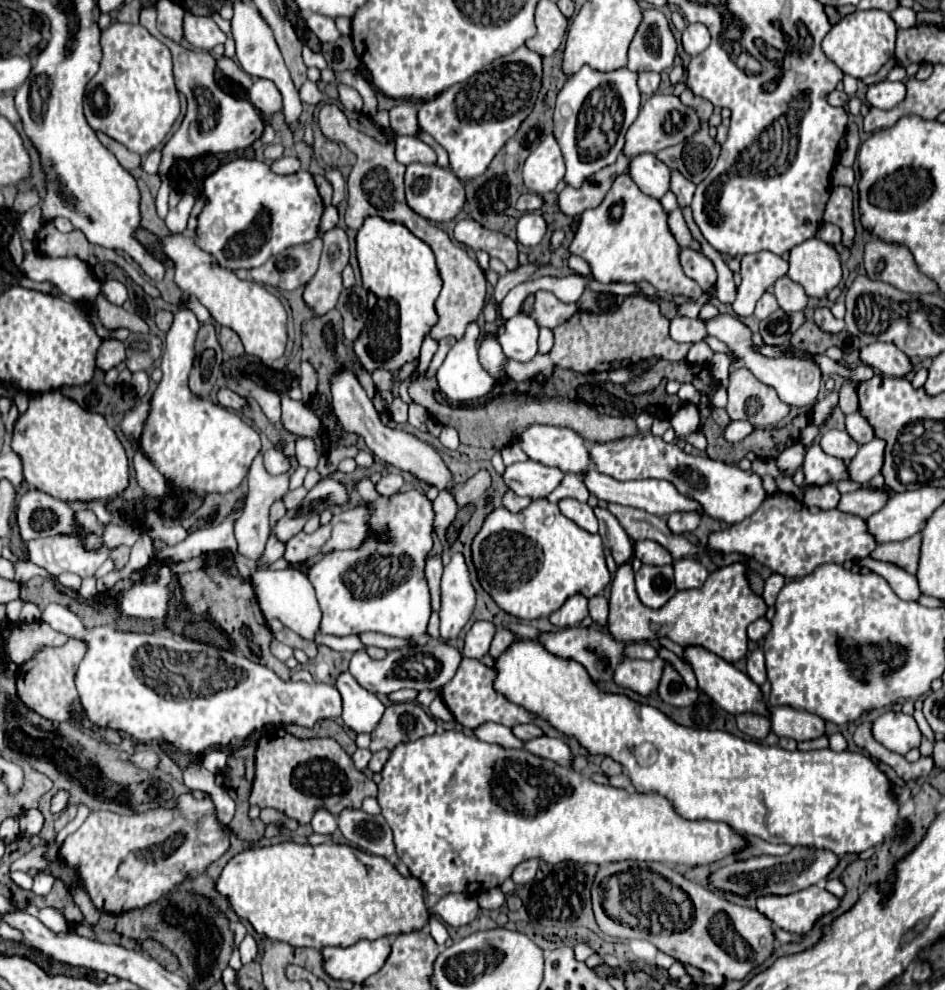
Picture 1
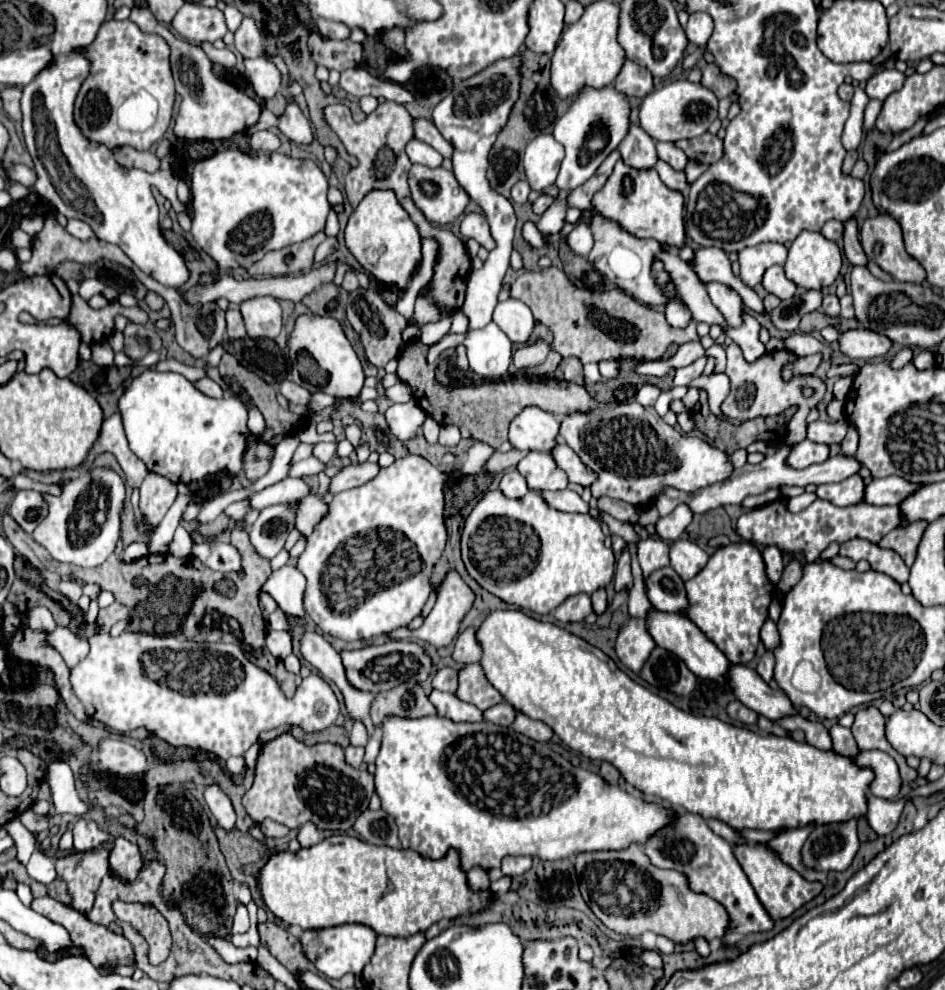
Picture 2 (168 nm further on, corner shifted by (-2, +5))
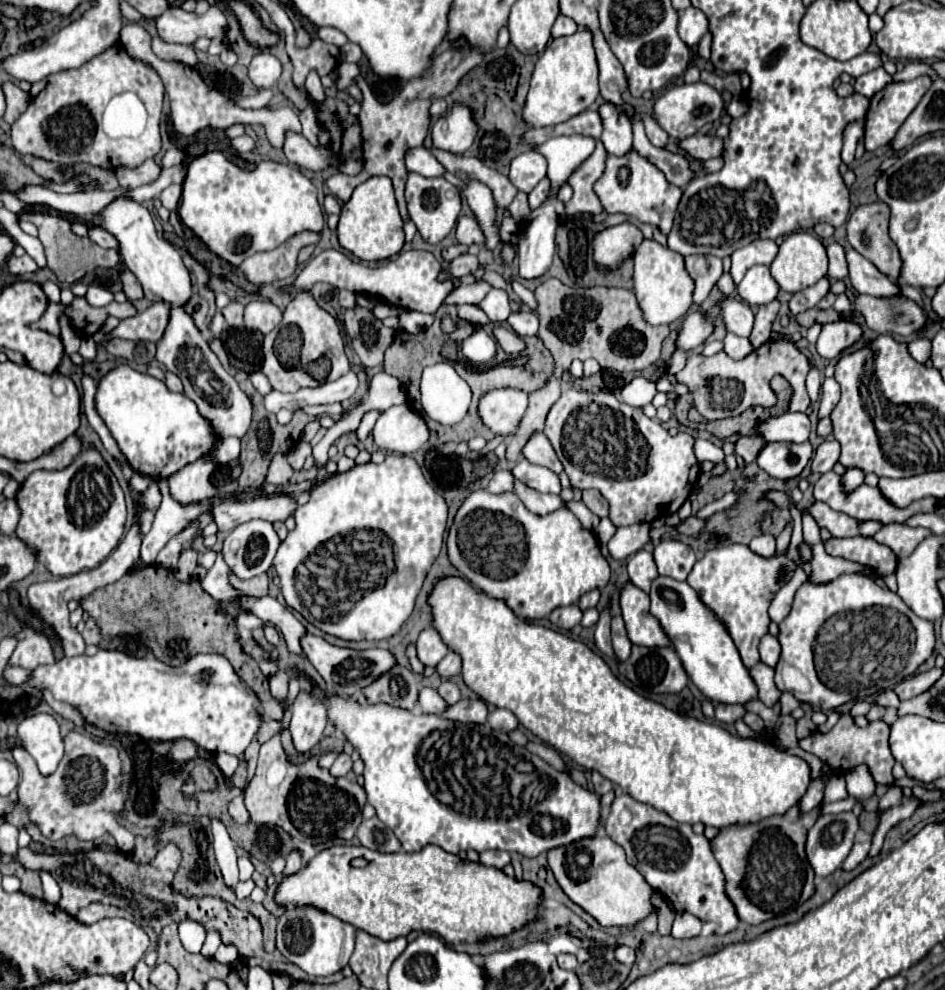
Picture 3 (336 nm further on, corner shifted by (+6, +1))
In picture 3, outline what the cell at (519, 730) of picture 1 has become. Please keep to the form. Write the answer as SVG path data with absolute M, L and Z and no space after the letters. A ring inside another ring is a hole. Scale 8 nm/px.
M459 700L455 706L449 706L447 712L443 712L443 716L449 720L457 720L457 722L485 724L489 710L483 700Z

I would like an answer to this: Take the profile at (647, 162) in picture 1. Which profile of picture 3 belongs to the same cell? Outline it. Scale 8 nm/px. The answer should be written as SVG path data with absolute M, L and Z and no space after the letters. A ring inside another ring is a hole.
M603 104L599 108L599 114L603 114L603 134L601 142L605 150L613 156L625 156L633 150L633 134L631 124L627 116L617 114L613 104Z

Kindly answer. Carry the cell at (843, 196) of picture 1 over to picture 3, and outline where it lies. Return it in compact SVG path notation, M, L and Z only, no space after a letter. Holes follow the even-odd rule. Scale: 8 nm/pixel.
M847 246L847 264L849 264L849 280L853 288L859 294L869 294L869 296L897 296L899 288L877 268L865 260L861 254L857 254L851 246Z

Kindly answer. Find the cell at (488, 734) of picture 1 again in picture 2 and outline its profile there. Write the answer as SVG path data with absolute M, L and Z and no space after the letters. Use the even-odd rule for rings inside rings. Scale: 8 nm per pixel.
M433 690L429 694L429 700L437 708L439 716L449 718L453 722L479 722L479 720L483 720L483 712L477 706L457 700L455 694Z

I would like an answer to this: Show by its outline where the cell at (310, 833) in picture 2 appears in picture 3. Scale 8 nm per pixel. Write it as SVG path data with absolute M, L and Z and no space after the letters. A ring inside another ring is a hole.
M291 852L291 854L287 856L287 866L285 866L283 874L289 874L289 872L299 872L299 870L301 870L301 866L303 866L303 858L299 856L299 852Z

